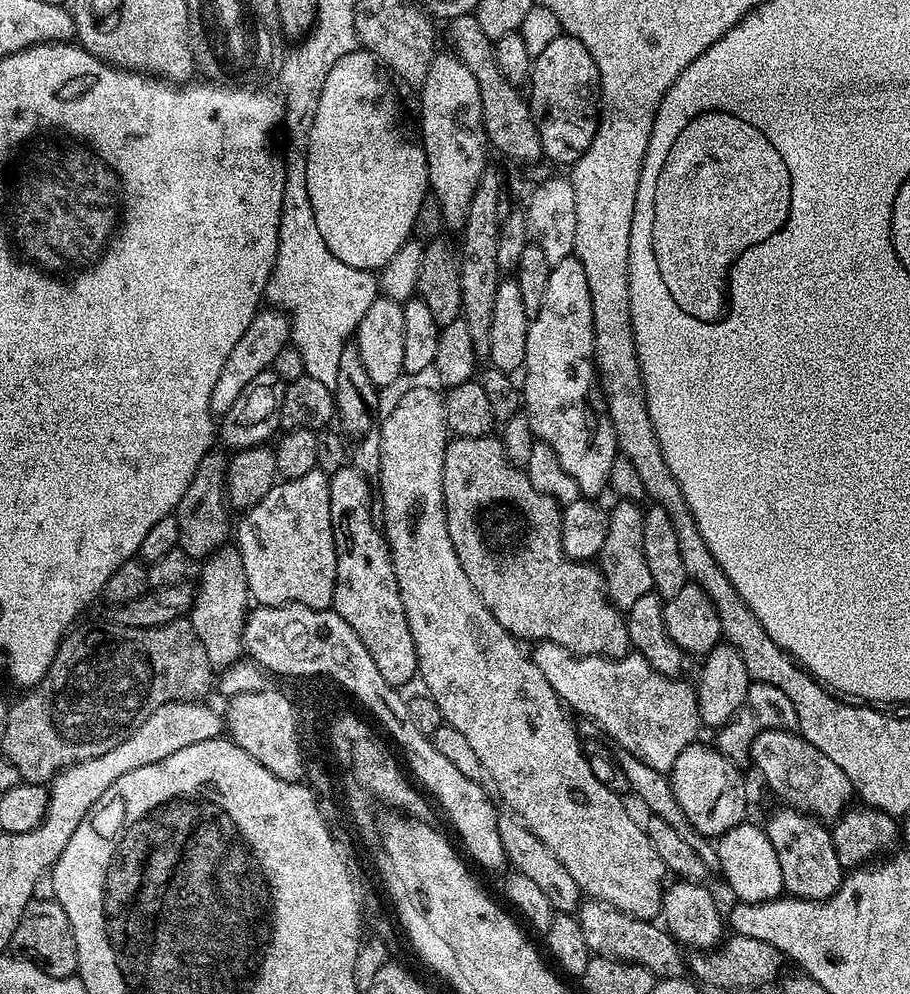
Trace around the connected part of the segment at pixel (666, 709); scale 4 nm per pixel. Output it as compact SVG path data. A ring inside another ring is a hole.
M540 642L533 648L536 648L530 652L533 662L538 670L542 670L546 682L554 686L561 701L568 706L576 704L582 715L589 716L594 723L604 727L604 732L613 740L613 745L634 754L635 758L654 770L671 773L674 762L678 762L678 754L682 754L682 750L686 750L686 746L693 744L699 737L696 735L702 731L702 725L695 687L691 683L687 684L683 678L663 676L642 655L629 654L612 660L609 656L576 656L557 644Z

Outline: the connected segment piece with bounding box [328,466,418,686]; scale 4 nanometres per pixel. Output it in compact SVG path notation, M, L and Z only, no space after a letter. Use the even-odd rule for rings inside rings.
M346 466L328 476L330 490L330 522L336 543L336 581L332 608L362 638L362 646L370 650L374 666L386 682L405 686L418 676L418 661L414 638L406 622L402 594L392 565L392 551L383 531L372 521L374 488L369 477L357 468Z

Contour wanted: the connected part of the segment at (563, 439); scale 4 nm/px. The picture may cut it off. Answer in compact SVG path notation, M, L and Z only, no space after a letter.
M573 254L562 258L562 262L553 264L550 270L550 282L546 282L546 298L542 302L542 310L531 317L528 321L528 333L526 334L526 358L522 372L522 414L530 422L530 430L537 441L546 443L554 454L559 452L606 452L606 468L612 468L618 455L618 445L616 443L616 430L612 425L612 418L609 412L609 401L602 391L602 384L596 381L598 377L598 367L596 365L596 329L594 327L594 284L590 279L590 272L584 269L584 264L579 260L579 255Z

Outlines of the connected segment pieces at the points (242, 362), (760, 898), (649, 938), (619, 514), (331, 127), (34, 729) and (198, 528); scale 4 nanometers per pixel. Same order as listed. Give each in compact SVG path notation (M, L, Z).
M272 306L257 312L250 326L246 326L246 334L242 334L234 350L230 350L230 355L226 358L226 366L222 366L222 374L218 374L218 382L214 382L214 391L210 394L210 410L213 417L225 416L234 406L234 402L238 402L238 394L242 394L242 390L246 390L246 386L250 386L250 382L254 382L254 378L258 378L260 372L269 371L278 352L289 344L289 317Z
M745 822L734 826L725 836L715 841L718 854L719 871L724 871L732 892L737 901L746 904L761 904L767 900L775 900L784 892L782 869L778 866L778 854L774 854L774 846L770 846L770 838L759 823Z
M591 898L585 899L580 904L578 919L582 926L582 934L586 937L589 953L597 956L613 956L616 960L629 960L635 964L641 964L646 966L646 970L653 972L657 978L685 975L685 953L668 929L659 923L639 920Z
M621 500L616 502L612 512L608 514L608 534L606 542L603 543L602 550L598 557L598 566L605 577L605 588L608 598L615 606L621 610L630 609L642 596L653 591L653 578L650 575L650 568L646 563L644 546L644 515L641 505L637 501Z
M357 50L343 56L330 70L330 74L326 74L326 82L316 100L316 113L313 114L306 133L306 190L310 190L310 206L314 206L314 222L318 222L318 230L322 233L326 246L330 246L330 254L334 254L334 258L342 258L346 266L369 270L384 268L386 262L390 262L390 258L394 258L394 254L398 254L400 247L413 235L419 207L422 206L424 196L430 192L427 156L415 139L412 141L404 137L404 132L400 129L400 116L396 113L396 96L388 89L389 77L380 76L380 72L382 73L381 65L371 52Z
M191 619L166 622L159 628L131 628L115 622L83 624L73 627L60 641L54 662L42 682L25 691L21 695L24 697L9 707L2 754L18 766L21 781L47 785L63 768L106 754L106 750L114 750L118 742L126 742L158 706L179 700L200 702L211 688L213 691L214 669Z
M219 451L206 453L202 462L198 462L198 470L194 470L194 478L190 478L190 486L186 486L186 494L182 494L180 505L174 513L180 535L178 547L192 562L203 561L218 549L225 547L234 532L234 520L228 517L230 505L226 491L229 457L223 451Z

